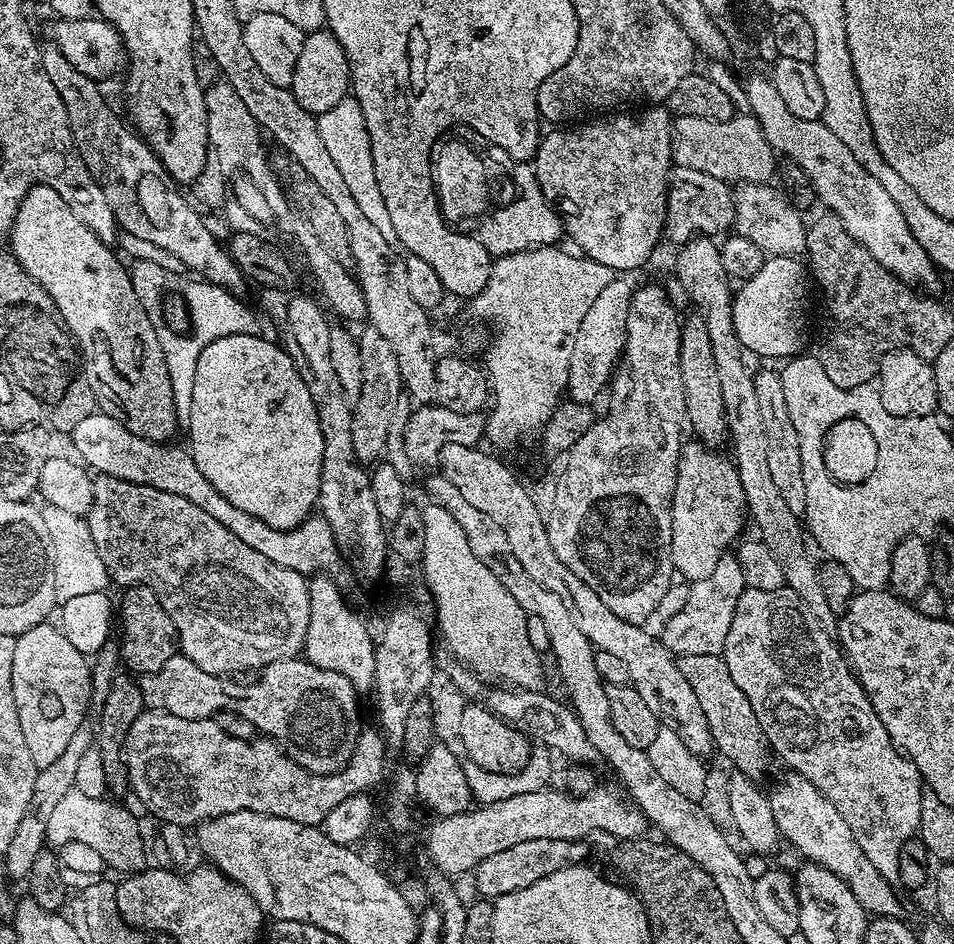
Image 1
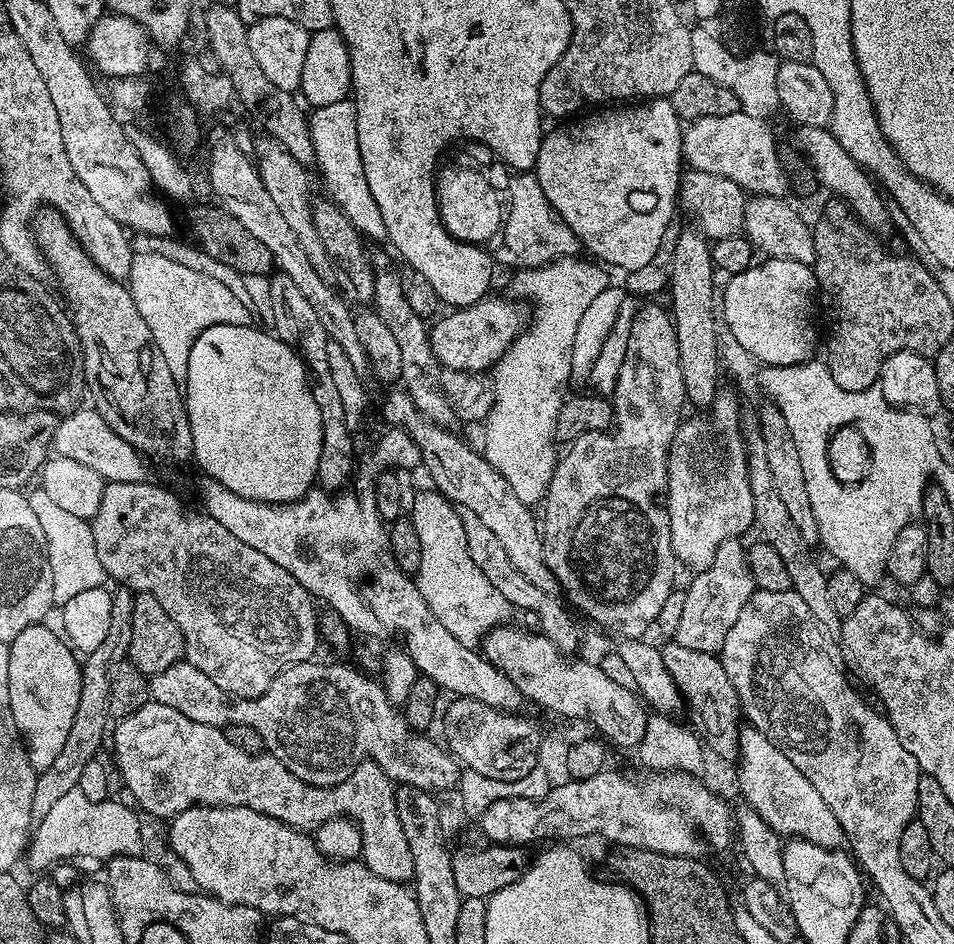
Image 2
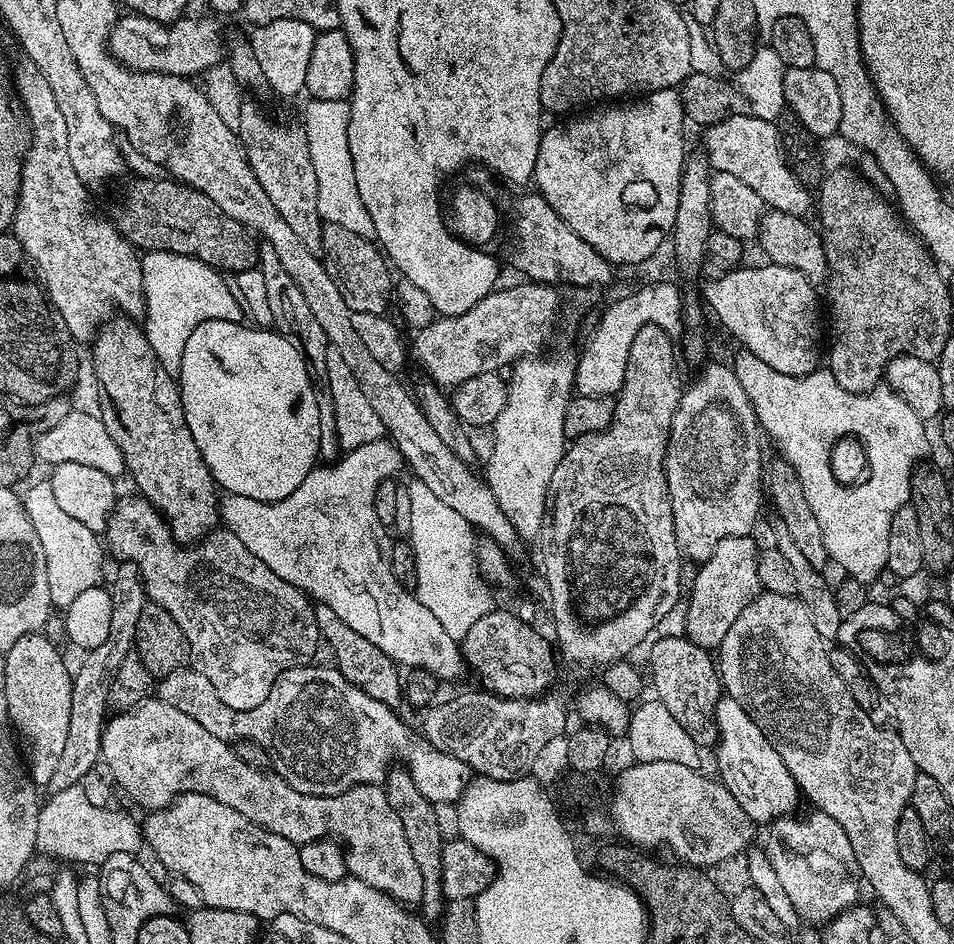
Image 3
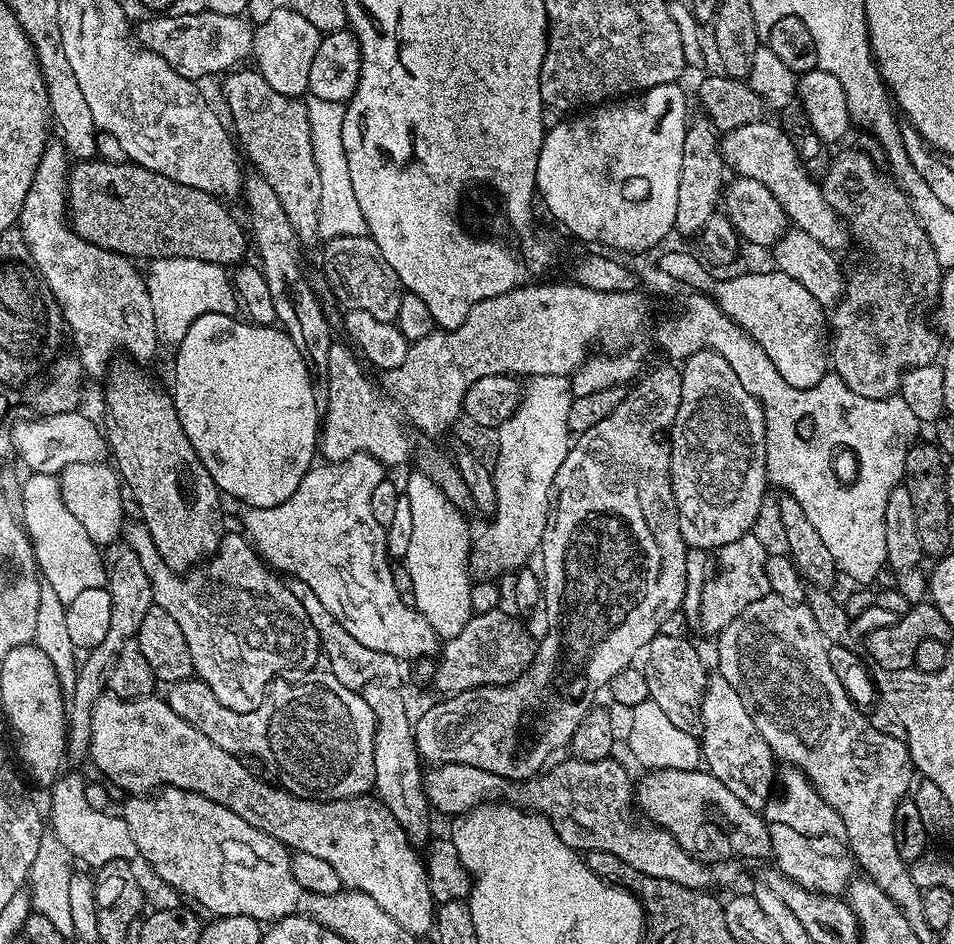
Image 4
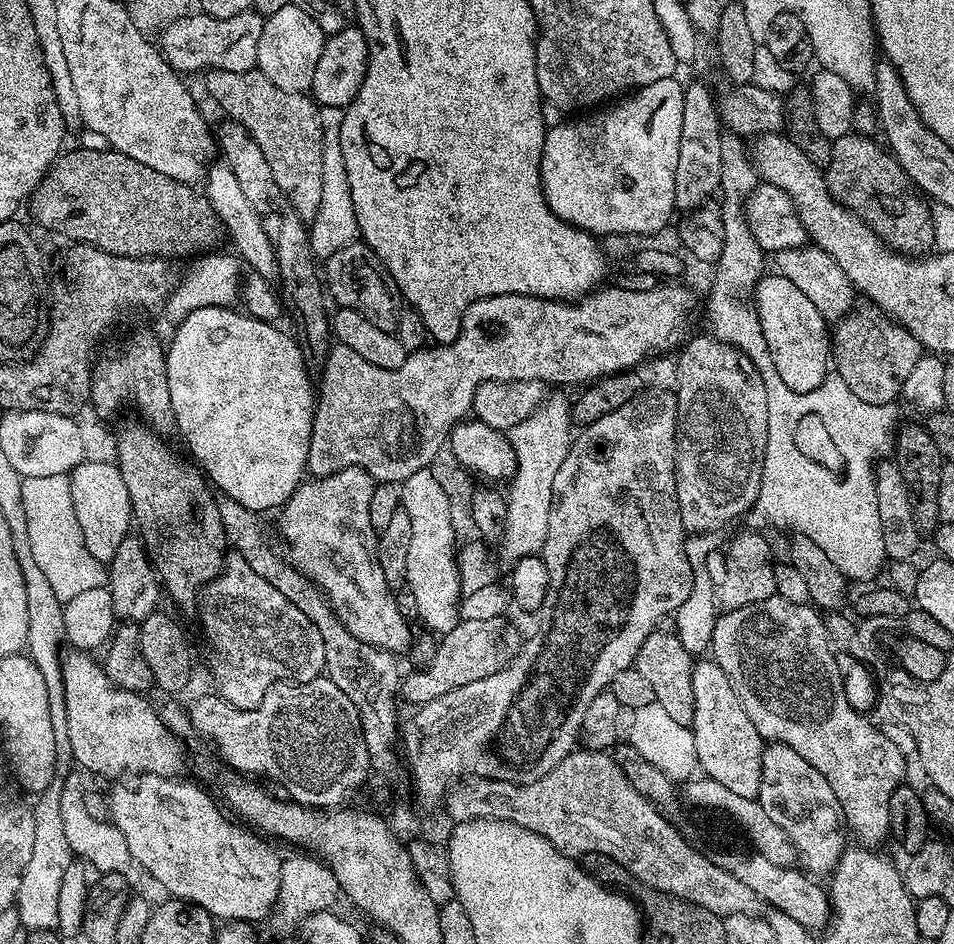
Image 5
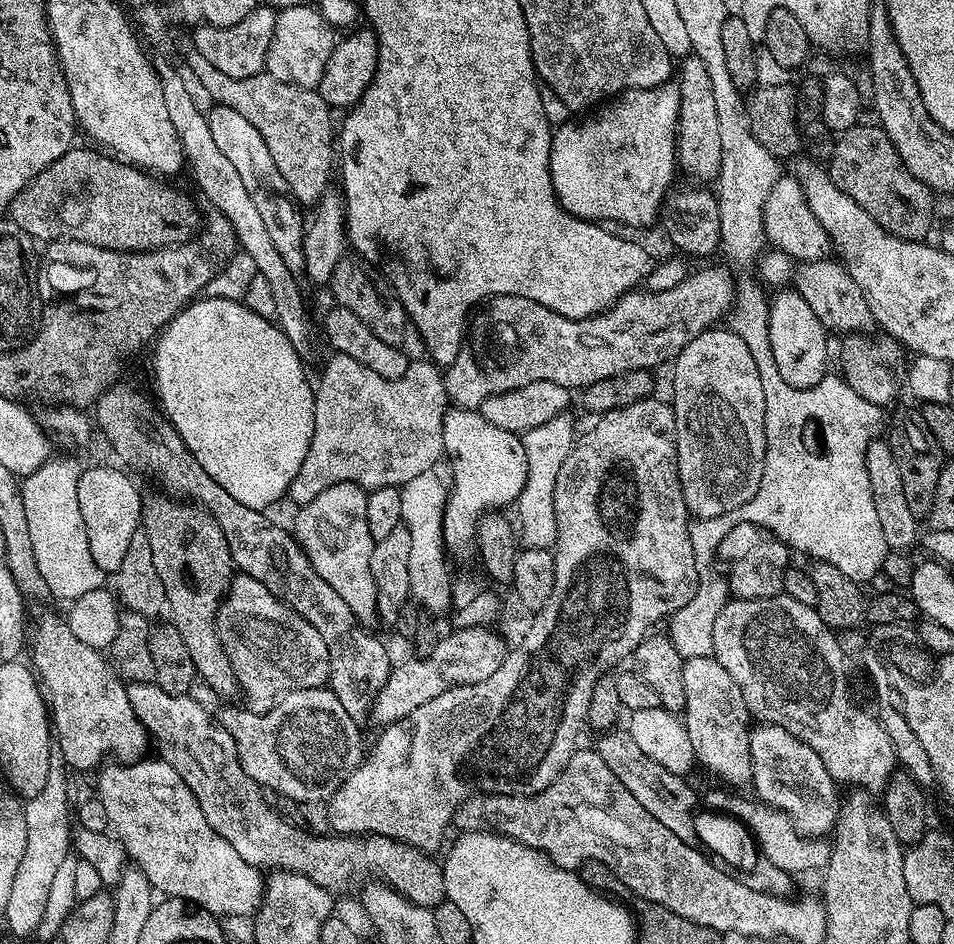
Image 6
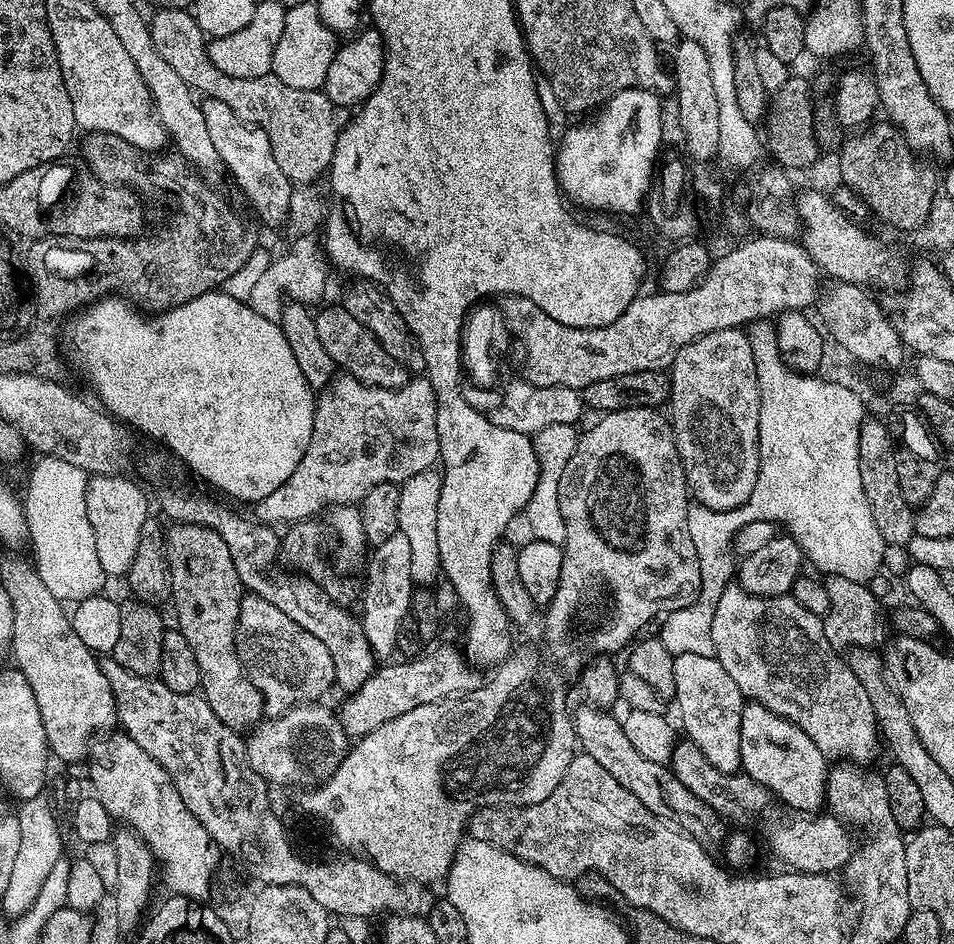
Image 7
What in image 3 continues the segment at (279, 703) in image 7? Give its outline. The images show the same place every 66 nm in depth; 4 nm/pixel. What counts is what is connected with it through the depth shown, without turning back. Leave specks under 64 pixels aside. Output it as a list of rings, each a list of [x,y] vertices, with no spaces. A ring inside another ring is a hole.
[[[139,494],[131,495],[121,495],[110,514],[108,527],[102,533],[103,539],[108,539],[108,544],[106,543],[107,551],[111,555],[113,552],[117,556],[115,558],[117,561],[136,564],[138,574],[144,583],[145,597],[151,603],[162,606],[162,610],[166,610],[166,614],[170,614],[170,618],[174,618],[174,622],[178,622],[178,626],[182,626],[182,634],[188,643],[188,660],[191,667],[201,672],[206,678],[210,678],[210,686],[214,686],[214,694],[218,694],[218,698],[222,698],[222,702],[226,702],[226,706],[234,710],[254,710],[258,706],[262,706],[262,702],[266,702],[274,682],[280,675],[291,668],[302,668],[311,665],[313,663],[312,655],[315,654],[316,647],[321,647],[322,637],[318,630],[313,601],[290,582],[278,578],[278,574],[274,574],[274,570],[270,570],[270,566],[266,566],[266,562],[262,562],[262,558],[254,558],[254,554],[250,554],[250,550],[246,550],[246,546],[242,546],[242,541],[233,532],[228,531],[227,528],[223,526],[217,527],[209,532],[203,540],[191,546],[181,546],[172,537],[172,529],[168,527],[168,521],[160,515],[159,510],[149,500],[145,500],[143,496]]]

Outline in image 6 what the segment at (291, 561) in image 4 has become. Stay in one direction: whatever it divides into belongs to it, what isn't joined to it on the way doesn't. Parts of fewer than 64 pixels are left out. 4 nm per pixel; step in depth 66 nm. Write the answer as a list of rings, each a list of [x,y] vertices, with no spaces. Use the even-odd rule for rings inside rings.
[[[335,484],[322,490],[322,494],[318,494],[318,498],[301,504],[295,509],[296,528],[294,527],[296,541],[299,542],[300,549],[306,554],[310,566],[314,566],[317,574],[326,578],[326,582],[330,582],[330,586],[334,586],[334,591],[342,598],[342,602],[346,602],[346,606],[350,606],[356,619],[361,622],[377,619],[376,588],[368,561],[371,558],[374,541],[370,534],[370,526],[366,526],[367,501],[368,492],[358,487],[357,484]]]

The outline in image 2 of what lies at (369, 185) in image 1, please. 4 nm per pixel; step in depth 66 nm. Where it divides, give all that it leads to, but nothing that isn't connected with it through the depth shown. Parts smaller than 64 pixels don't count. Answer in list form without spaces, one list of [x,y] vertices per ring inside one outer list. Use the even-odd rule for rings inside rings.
[[[351,99],[330,102],[330,106],[312,108],[308,116],[310,138],[314,142],[315,167],[320,167],[324,179],[327,199],[340,208],[346,218],[356,227],[361,236],[369,241],[387,241],[386,224],[378,211],[378,202],[366,186],[366,174],[362,170],[362,154],[358,150],[358,126],[356,125],[356,105]]]

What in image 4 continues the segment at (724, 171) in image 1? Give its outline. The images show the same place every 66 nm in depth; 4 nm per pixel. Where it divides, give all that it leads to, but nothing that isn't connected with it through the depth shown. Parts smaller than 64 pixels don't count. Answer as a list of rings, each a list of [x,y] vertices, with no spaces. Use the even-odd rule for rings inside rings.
[[[767,119],[750,122],[750,126],[738,126],[734,130],[723,133],[720,150],[724,154],[724,163],[729,169],[736,171],[737,177],[745,176],[754,182],[762,182],[774,198],[782,206],[789,221],[795,227],[802,229],[810,238],[822,242],[826,250],[840,254],[847,244],[850,244],[850,233],[843,219],[826,202],[820,184],[806,174],[804,163],[796,153],[792,137],[779,123],[768,124]]]

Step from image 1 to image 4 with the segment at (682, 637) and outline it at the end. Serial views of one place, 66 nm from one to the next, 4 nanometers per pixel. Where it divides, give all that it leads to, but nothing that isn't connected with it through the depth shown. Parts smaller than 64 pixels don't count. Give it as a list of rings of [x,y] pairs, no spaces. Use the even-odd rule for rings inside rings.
[[[756,534],[738,538],[715,553],[714,571],[705,579],[702,590],[698,617],[702,631],[719,634],[730,626],[730,622],[734,622],[734,618],[738,618],[738,614],[742,614],[742,610],[746,610],[746,606],[754,606],[754,602],[769,596],[770,578],[766,570],[769,555],[769,549],[764,549],[763,542]]]

